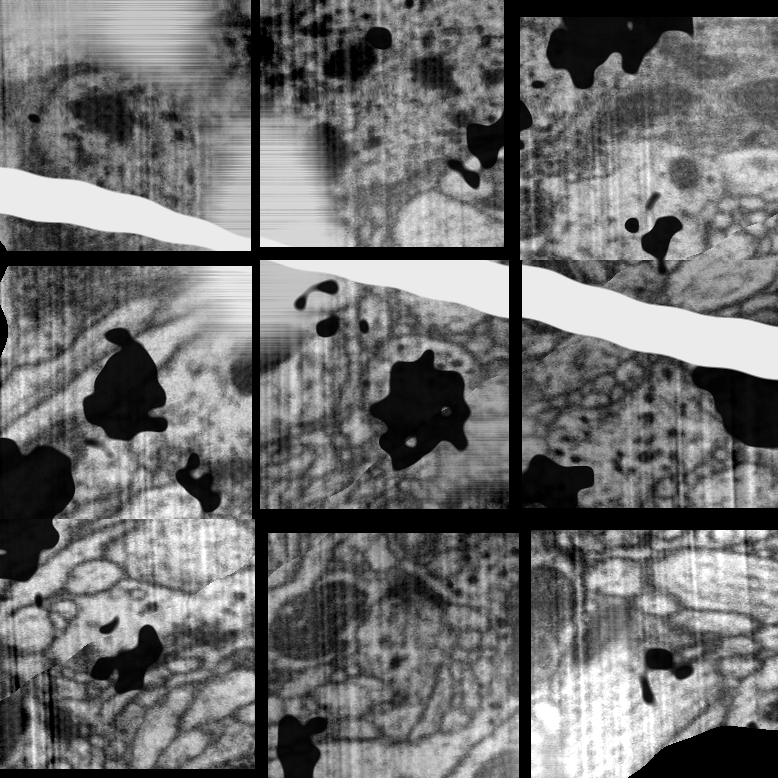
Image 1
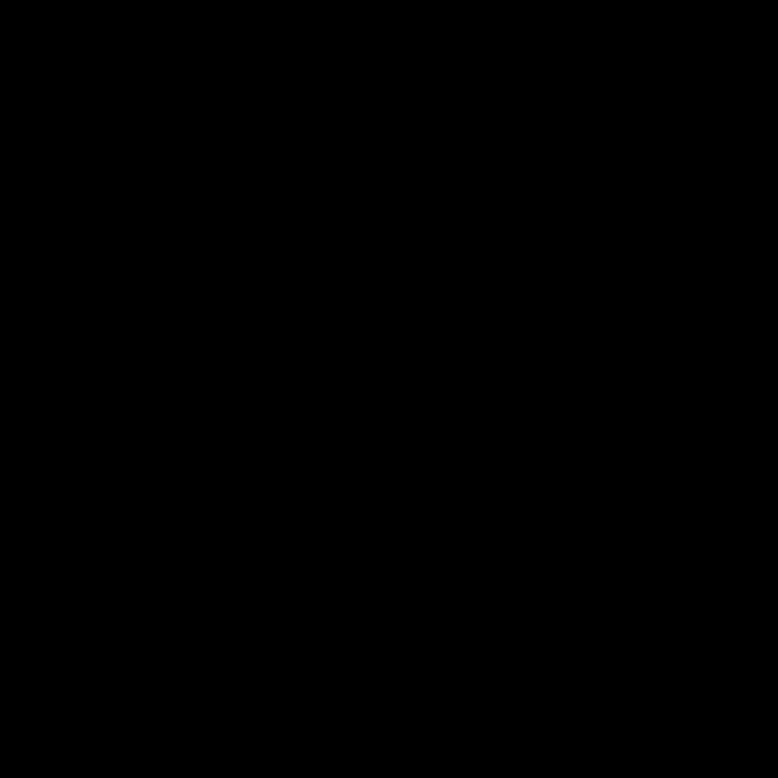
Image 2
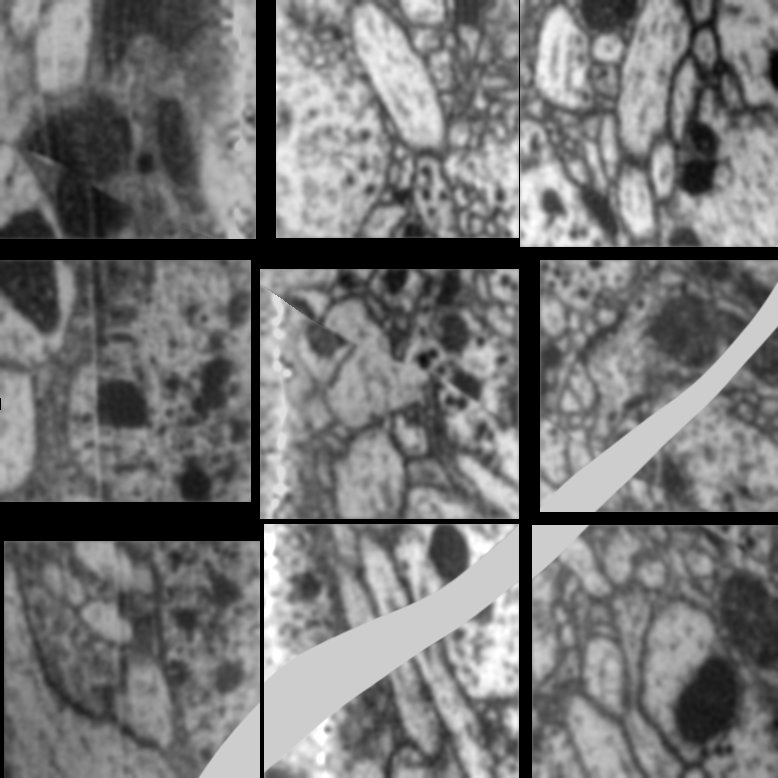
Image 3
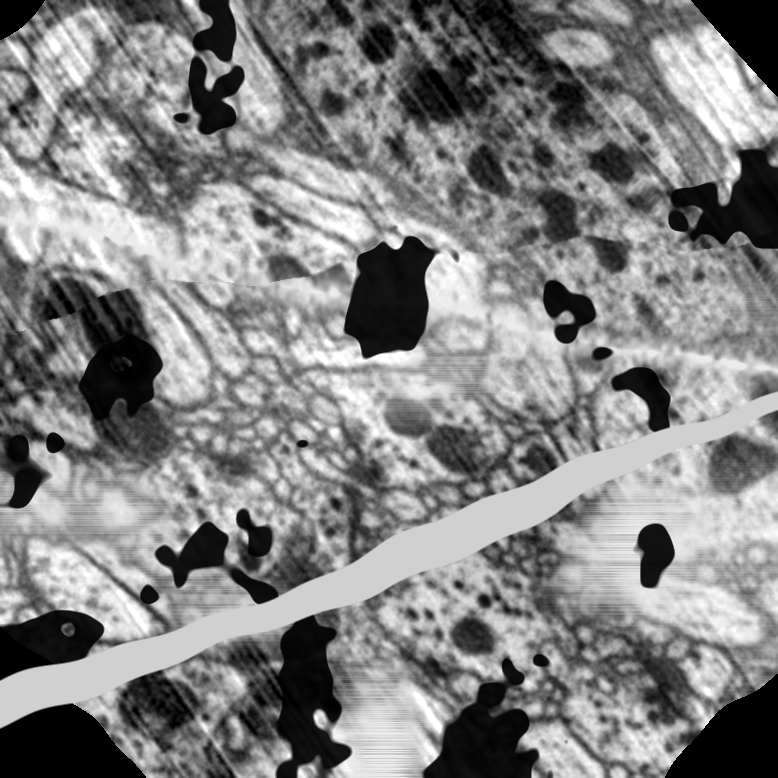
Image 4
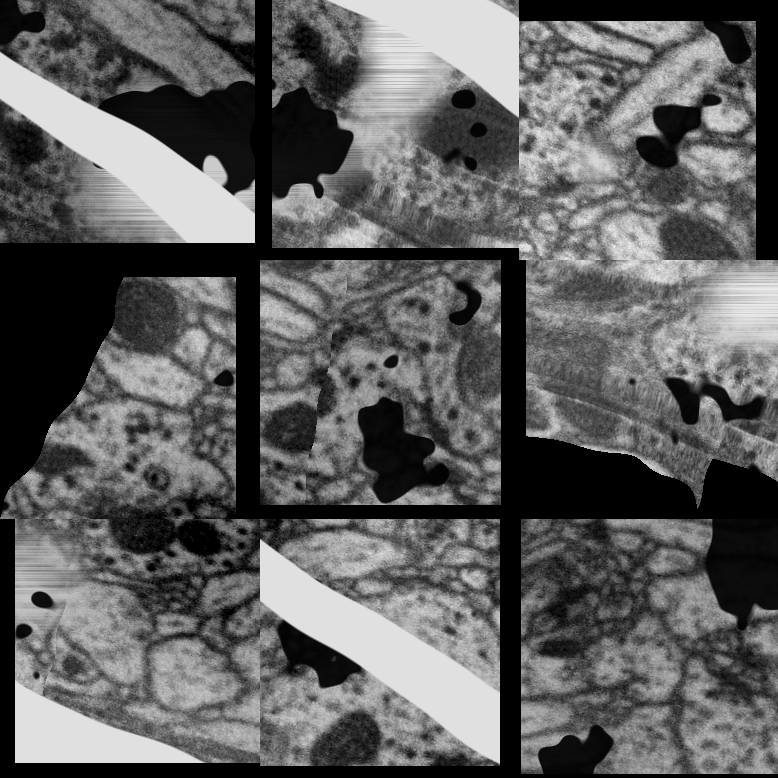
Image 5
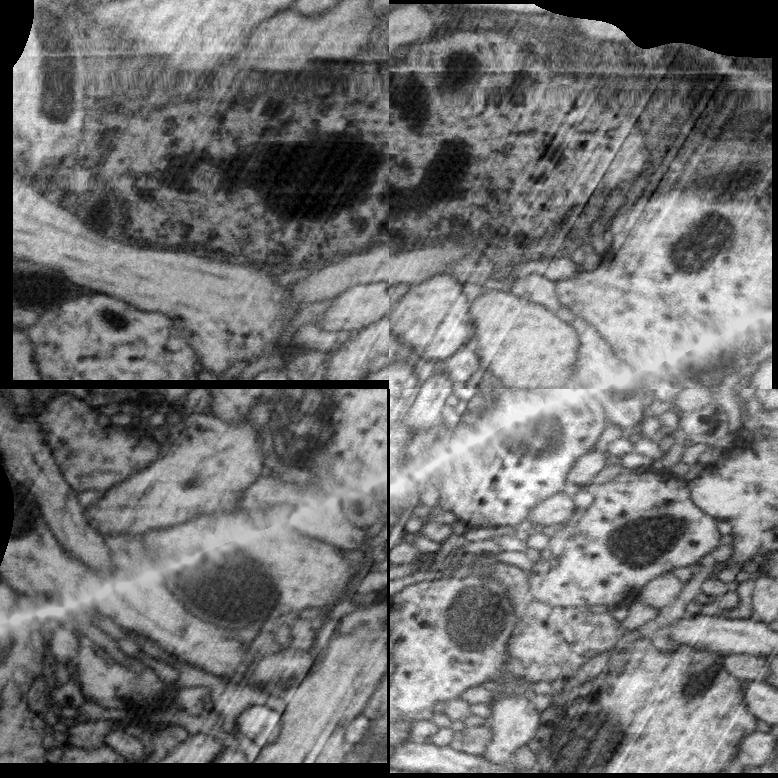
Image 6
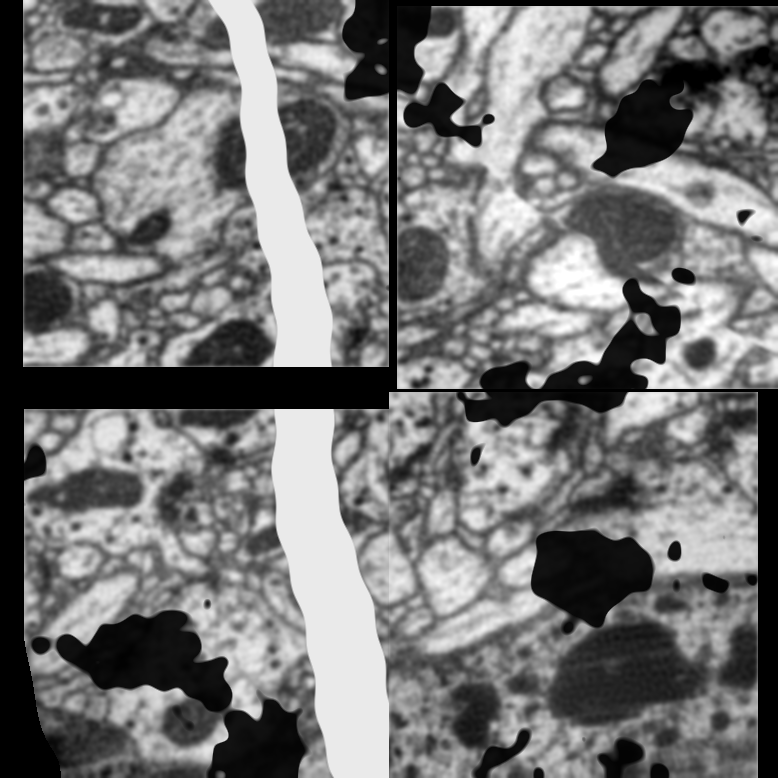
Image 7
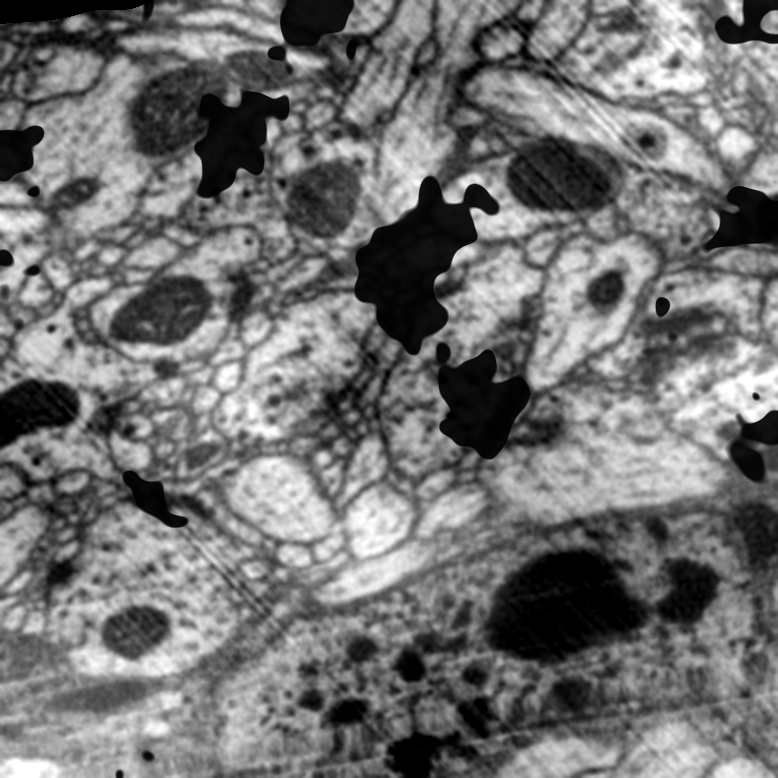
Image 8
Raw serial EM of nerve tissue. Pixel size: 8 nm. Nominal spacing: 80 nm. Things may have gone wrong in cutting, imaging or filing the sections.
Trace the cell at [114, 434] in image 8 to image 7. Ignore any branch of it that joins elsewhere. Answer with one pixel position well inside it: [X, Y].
[199, 543]

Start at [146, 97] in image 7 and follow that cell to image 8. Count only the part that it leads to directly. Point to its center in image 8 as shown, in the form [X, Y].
[73, 71]

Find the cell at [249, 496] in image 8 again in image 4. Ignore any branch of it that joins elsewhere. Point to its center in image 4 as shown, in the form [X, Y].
[526, 372]

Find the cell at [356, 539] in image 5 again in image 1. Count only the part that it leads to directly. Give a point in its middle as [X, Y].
[728, 272]

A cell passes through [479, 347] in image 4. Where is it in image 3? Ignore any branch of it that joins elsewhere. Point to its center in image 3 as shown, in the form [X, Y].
[412, 437]

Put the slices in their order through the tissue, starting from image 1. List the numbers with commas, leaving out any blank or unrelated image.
1, 3, 4, 5, 6, 7, 8

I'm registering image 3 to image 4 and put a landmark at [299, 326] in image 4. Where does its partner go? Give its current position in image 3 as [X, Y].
[557, 570]

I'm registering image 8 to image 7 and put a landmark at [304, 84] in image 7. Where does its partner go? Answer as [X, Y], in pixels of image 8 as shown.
[201, 46]

